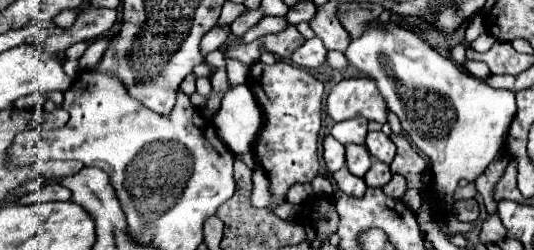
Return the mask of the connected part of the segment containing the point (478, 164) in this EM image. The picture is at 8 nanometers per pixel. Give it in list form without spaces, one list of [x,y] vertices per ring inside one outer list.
[[[395,22],[367,24],[361,38],[351,40],[345,56],[377,82],[387,108],[401,120],[407,138],[431,158],[433,186],[417,210],[423,222],[437,222],[437,210],[451,210],[455,188],[461,180],[477,180],[501,150],[511,120],[515,118],[515,94],[495,90],[479,78],[461,72],[459,66],[441,56],[415,30]]]

